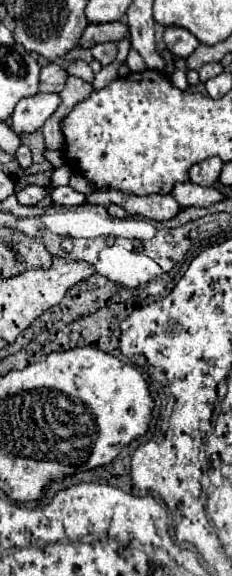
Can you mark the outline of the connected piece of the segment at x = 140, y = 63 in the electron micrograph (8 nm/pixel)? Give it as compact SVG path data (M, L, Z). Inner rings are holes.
M130 48L130 54L128 54L128 60L126 60L126 66L130 68L130 72L144 72L146 70L146 64L144 64L144 58Z

